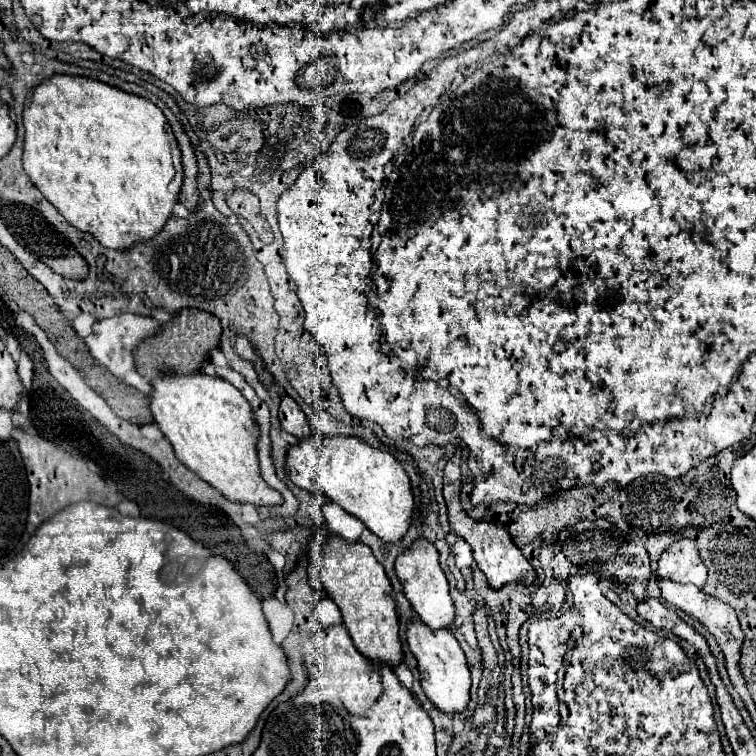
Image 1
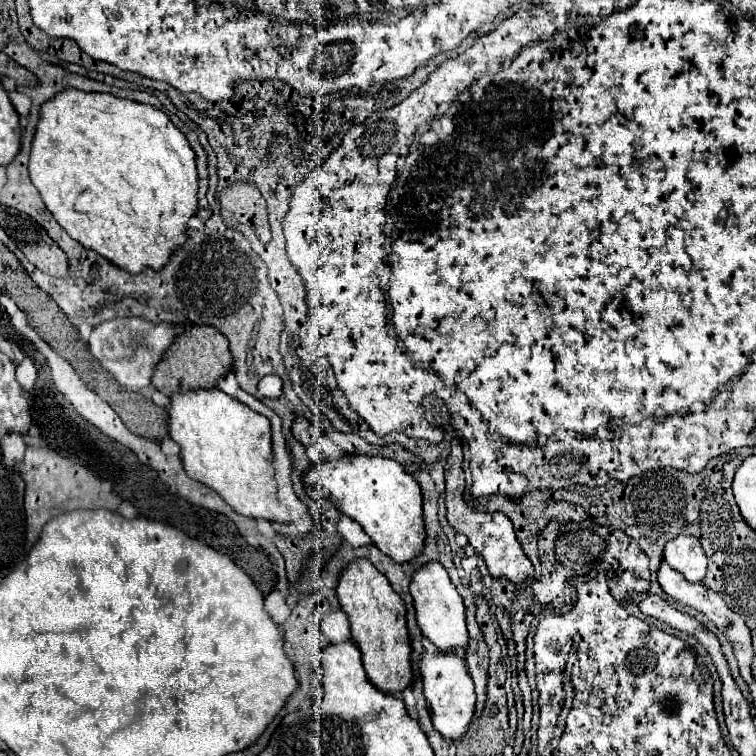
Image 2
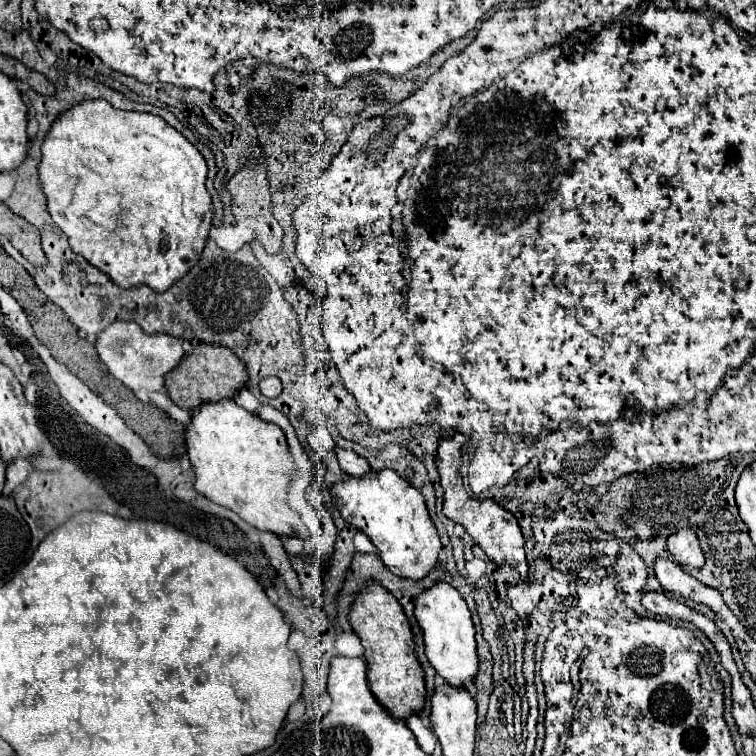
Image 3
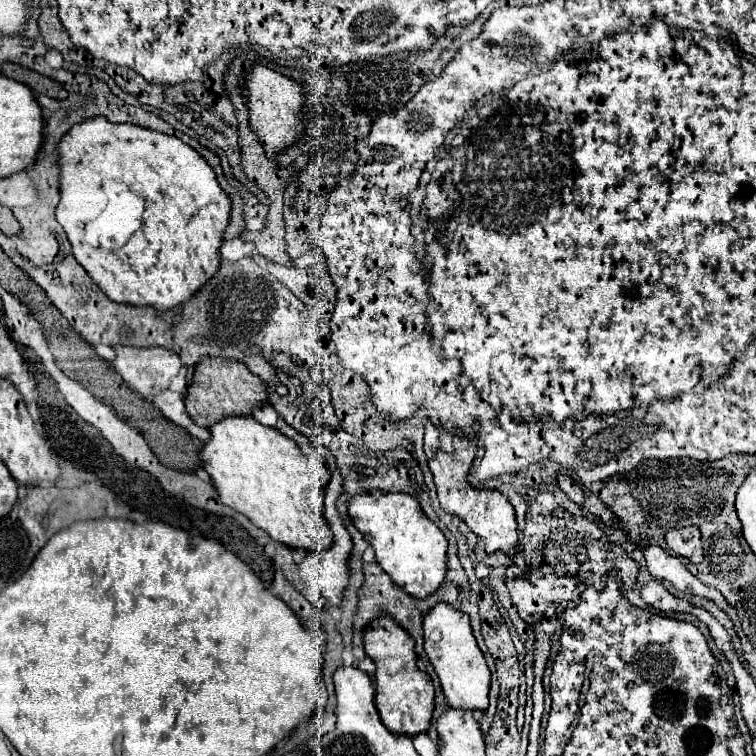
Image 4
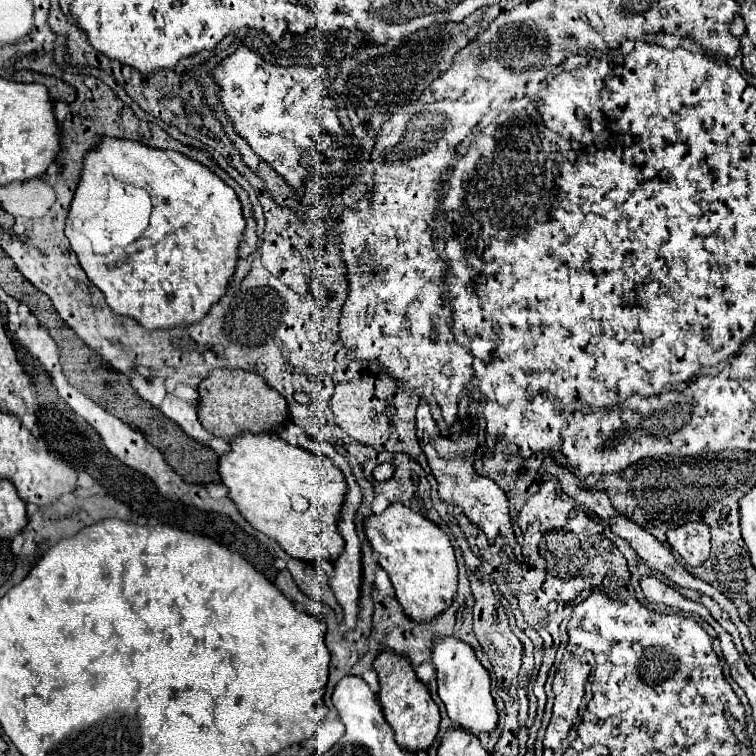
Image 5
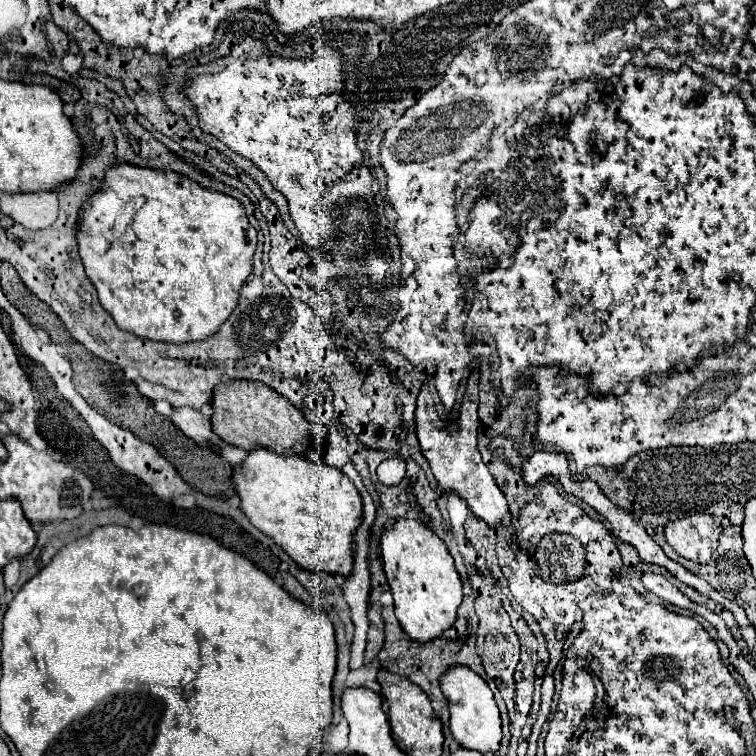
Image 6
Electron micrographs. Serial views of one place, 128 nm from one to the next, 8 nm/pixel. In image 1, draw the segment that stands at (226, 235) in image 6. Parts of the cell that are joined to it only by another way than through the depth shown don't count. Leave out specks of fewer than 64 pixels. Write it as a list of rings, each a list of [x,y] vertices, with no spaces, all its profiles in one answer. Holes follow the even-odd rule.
[[[56,74],[50,80],[46,80],[46,82],[42,82],[40,86],[34,88],[32,104],[24,110],[24,128],[26,128],[24,170],[26,170],[28,178],[44,194],[44,198],[66,218],[66,222],[70,226],[74,226],[76,230],[92,234],[94,240],[98,240],[102,246],[106,246],[110,250],[130,250],[132,244],[136,244],[136,242],[150,242],[150,238],[154,238],[162,230],[166,220],[170,220],[172,208],[178,202],[178,194],[180,194],[182,182],[184,182],[182,152],[180,152],[180,146],[176,142],[176,136],[174,136],[166,116],[150,100],[126,94],[126,92],[122,92],[114,86],[108,86],[104,82],[98,82],[98,80],[90,80],[90,78],[82,78],[82,76]]]

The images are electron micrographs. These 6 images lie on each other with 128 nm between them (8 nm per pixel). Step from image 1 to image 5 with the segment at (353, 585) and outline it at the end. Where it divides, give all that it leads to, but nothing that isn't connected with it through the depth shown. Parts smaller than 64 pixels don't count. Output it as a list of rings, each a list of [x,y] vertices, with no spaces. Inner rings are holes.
[[[382,652],[372,666],[380,680],[378,698],[382,702],[382,712],[388,724],[394,728],[398,746],[408,752],[428,750],[434,744],[440,728],[440,712],[434,700],[430,698],[428,686],[416,678],[410,662],[404,656],[396,656],[394,652]]]

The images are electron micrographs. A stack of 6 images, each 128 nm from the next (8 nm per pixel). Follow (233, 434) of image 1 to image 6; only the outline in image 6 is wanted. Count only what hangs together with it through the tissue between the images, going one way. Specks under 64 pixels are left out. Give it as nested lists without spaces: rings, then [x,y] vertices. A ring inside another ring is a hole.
[[[256,448],[248,452],[248,458],[242,466],[234,468],[232,476],[234,488],[242,500],[242,512],[250,518],[250,522],[276,540],[280,548],[304,570],[312,572],[328,572],[350,576],[354,562],[354,532],[362,520],[362,496],[356,486],[344,476],[340,470],[328,464],[314,464],[310,458],[298,456],[280,456],[266,448]]]

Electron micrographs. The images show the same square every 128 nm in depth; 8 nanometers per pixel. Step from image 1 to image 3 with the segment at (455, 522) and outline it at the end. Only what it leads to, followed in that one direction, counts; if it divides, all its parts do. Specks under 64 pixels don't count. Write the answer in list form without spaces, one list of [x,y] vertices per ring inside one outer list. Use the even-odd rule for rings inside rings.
[[[440,440],[436,448],[436,468],[440,474],[440,486],[444,490],[444,508],[442,512],[454,520],[456,524],[462,524],[466,532],[474,538],[474,542],[486,552],[490,560],[494,560],[498,566],[510,564],[514,566],[522,578],[526,578],[528,564],[524,556],[524,536],[520,532],[518,520],[502,506],[498,506],[494,500],[476,500],[472,498],[460,476],[460,464],[462,464],[462,446],[466,440]]]

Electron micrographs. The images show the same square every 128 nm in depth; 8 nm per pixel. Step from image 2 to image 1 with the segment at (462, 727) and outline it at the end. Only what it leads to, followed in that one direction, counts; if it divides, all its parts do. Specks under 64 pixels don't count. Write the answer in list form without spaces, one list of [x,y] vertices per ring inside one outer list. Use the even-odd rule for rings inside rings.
[[[414,620],[412,626],[408,626],[408,646],[412,654],[418,660],[418,670],[420,670],[420,684],[428,700],[444,714],[460,714],[466,710],[470,702],[470,670],[466,666],[466,656],[454,638],[450,630],[444,632],[432,632],[428,630],[426,624],[420,620]]]

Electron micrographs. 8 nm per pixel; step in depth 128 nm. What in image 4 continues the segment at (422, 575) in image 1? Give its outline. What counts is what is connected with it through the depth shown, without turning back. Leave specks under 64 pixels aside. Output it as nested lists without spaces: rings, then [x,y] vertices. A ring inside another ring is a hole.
[[[442,602],[436,608],[432,608],[432,614],[424,618],[424,650],[440,678],[442,692],[450,708],[472,710],[472,712],[488,710],[490,670],[476,644],[476,638],[472,636],[468,616],[456,612],[454,608],[448,608]]]

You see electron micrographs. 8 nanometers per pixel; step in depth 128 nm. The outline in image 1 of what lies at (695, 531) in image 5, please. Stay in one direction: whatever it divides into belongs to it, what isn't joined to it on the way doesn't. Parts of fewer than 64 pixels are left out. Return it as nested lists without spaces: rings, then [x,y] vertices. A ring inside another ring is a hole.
[[[690,538],[678,540],[662,552],[658,560],[658,578],[670,578],[676,582],[704,588],[706,566],[698,554],[696,544]]]

